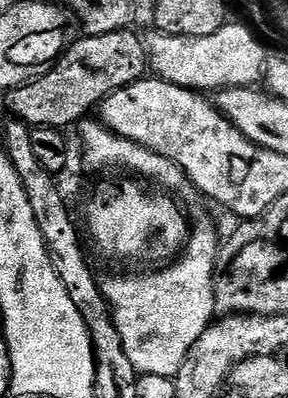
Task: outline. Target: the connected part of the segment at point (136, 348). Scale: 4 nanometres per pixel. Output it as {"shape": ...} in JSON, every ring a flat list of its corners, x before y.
{"shape":[[203,222,199,230,192,229,186,239,187,251,180,256,179,262,172,264,160,274,135,274,132,278,115,278,103,286,103,295,112,308,115,325,122,328,123,340,127,344,129,360,133,360,135,373,142,376,165,376,174,378,179,373,181,364,189,356,193,344,206,332,216,317,215,313,215,275,221,249,221,237,210,226]]}

